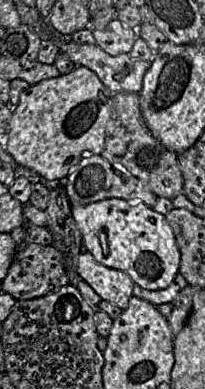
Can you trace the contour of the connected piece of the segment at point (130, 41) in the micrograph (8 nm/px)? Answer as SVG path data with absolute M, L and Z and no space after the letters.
M115 19L105 29L93 29L96 44L111 56L129 54L135 42L133 28Z

